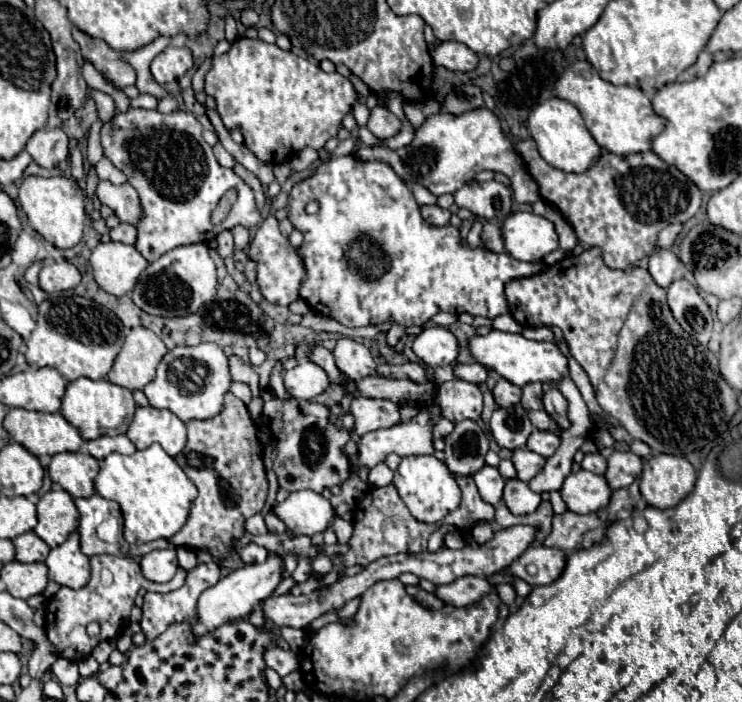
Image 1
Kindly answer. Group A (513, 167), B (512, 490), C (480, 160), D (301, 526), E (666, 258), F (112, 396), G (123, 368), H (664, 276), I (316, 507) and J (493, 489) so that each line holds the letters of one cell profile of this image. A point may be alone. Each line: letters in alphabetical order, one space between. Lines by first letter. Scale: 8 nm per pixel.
A C
B
D I
E H
F
G
J

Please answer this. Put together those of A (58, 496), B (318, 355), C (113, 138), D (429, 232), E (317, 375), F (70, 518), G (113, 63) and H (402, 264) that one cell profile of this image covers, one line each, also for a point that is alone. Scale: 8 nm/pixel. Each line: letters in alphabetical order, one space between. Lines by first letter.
A F
B
C
D H
E
G

